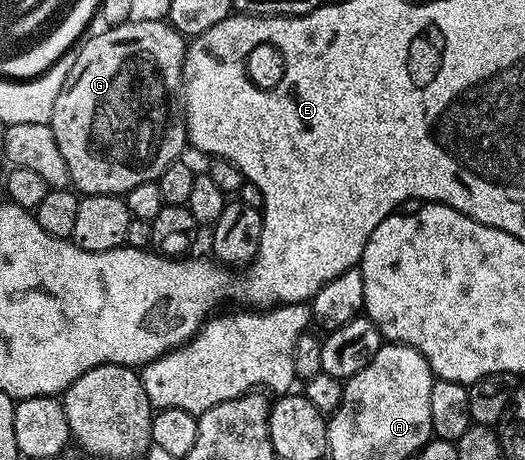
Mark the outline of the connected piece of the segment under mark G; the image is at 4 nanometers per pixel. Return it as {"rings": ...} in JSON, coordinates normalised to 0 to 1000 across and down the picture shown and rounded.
{"rings":[[[248,41],[234,52],[213,52],[194,65],[198,70],[189,70],[183,78],[173,80],[168,76],[156,89],[156,96],[160,93],[158,107],[152,109],[143,141],[131,148],[126,159],[116,204],[109,204],[109,222],[101,222],[95,274],[101,283],[101,300],[109,300],[109,320],[124,343],[124,361],[131,361],[135,400],[158,426],[234,426],[246,413],[253,413],[253,404],[269,404],[269,396],[301,393],[303,383],[314,370],[314,361],[322,361],[330,350],[343,346],[350,337],[349,320],[352,324],[358,320],[352,228],[345,207],[349,196],[349,137],[356,124],[358,89],[335,61],[326,59],[316,41],[286,43],[284,48]]]}

